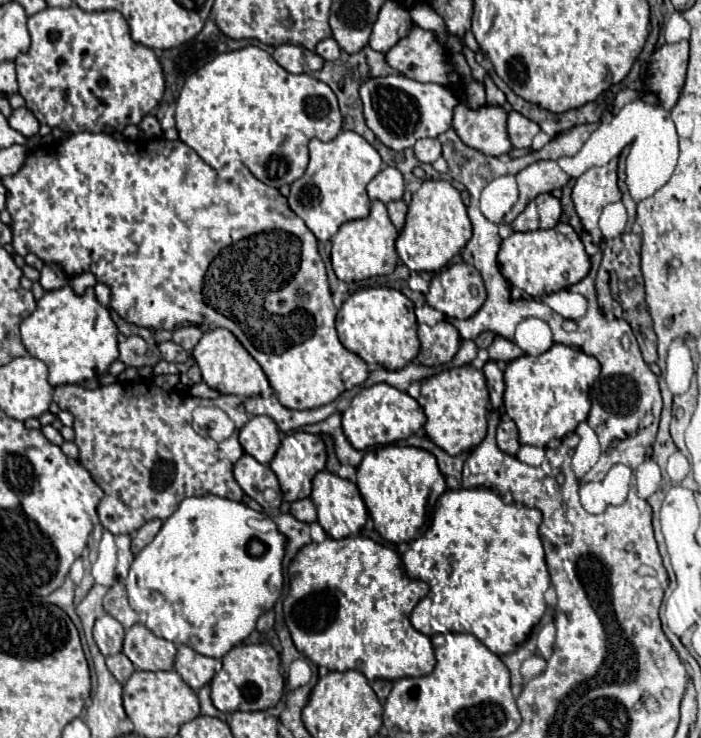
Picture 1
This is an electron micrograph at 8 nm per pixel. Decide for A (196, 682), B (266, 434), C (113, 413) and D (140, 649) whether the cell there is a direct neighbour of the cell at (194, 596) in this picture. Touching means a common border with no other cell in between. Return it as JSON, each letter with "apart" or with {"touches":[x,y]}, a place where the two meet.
{"A":{"touches":[198,652]},"B":"apart","C":{"touches":[201,496]},"D":{"touches":[156,635]}}

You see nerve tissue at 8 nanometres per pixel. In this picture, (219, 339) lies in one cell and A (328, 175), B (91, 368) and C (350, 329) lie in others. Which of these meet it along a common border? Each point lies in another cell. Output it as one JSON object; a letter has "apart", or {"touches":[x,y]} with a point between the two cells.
{"A":"apart","B":"apart","C":"apart"}

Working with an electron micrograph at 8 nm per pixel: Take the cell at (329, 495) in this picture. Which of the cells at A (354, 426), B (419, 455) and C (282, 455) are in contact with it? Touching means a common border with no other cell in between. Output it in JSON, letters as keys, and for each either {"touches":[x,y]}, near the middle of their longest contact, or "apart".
{"A":"apart","B":{"touches":[362,500]},"C":{"touches":[312,479]}}

